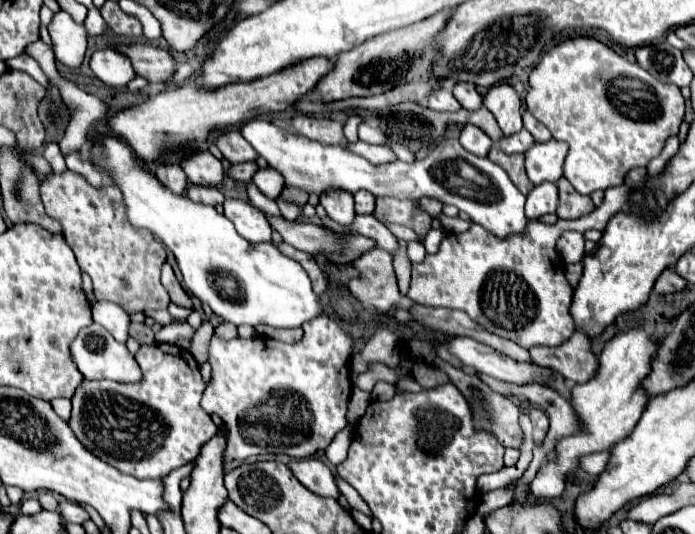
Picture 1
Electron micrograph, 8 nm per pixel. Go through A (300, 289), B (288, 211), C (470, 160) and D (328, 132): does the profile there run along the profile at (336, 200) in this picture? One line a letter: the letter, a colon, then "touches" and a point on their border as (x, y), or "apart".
A: apart
B: apart
C: touches (337, 189)
D: apart

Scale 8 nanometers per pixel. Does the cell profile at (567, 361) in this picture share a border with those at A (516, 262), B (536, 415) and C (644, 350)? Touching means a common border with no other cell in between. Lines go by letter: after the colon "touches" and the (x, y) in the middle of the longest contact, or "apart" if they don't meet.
A: touches (551, 345)
B: apart
C: touches (590, 377)

